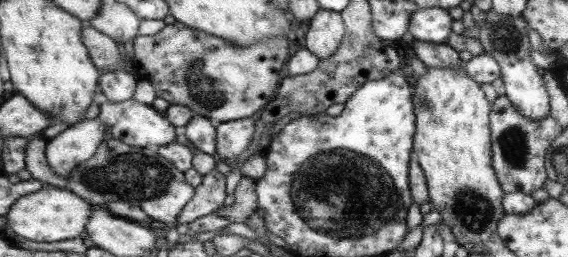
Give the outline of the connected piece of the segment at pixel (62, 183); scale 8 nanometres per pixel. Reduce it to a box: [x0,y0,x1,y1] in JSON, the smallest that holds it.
[27,132,70,188]

